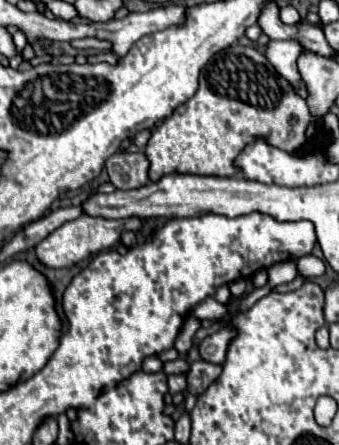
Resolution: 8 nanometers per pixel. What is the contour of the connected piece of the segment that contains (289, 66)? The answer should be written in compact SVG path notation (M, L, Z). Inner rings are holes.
M287 39L287 41L269 41L265 47L265 57L267 61L283 75L287 77L287 81L295 87L295 91L301 97L307 97L307 91L303 87L303 81L299 77L297 71L297 59L301 55L301 45L295 39Z

